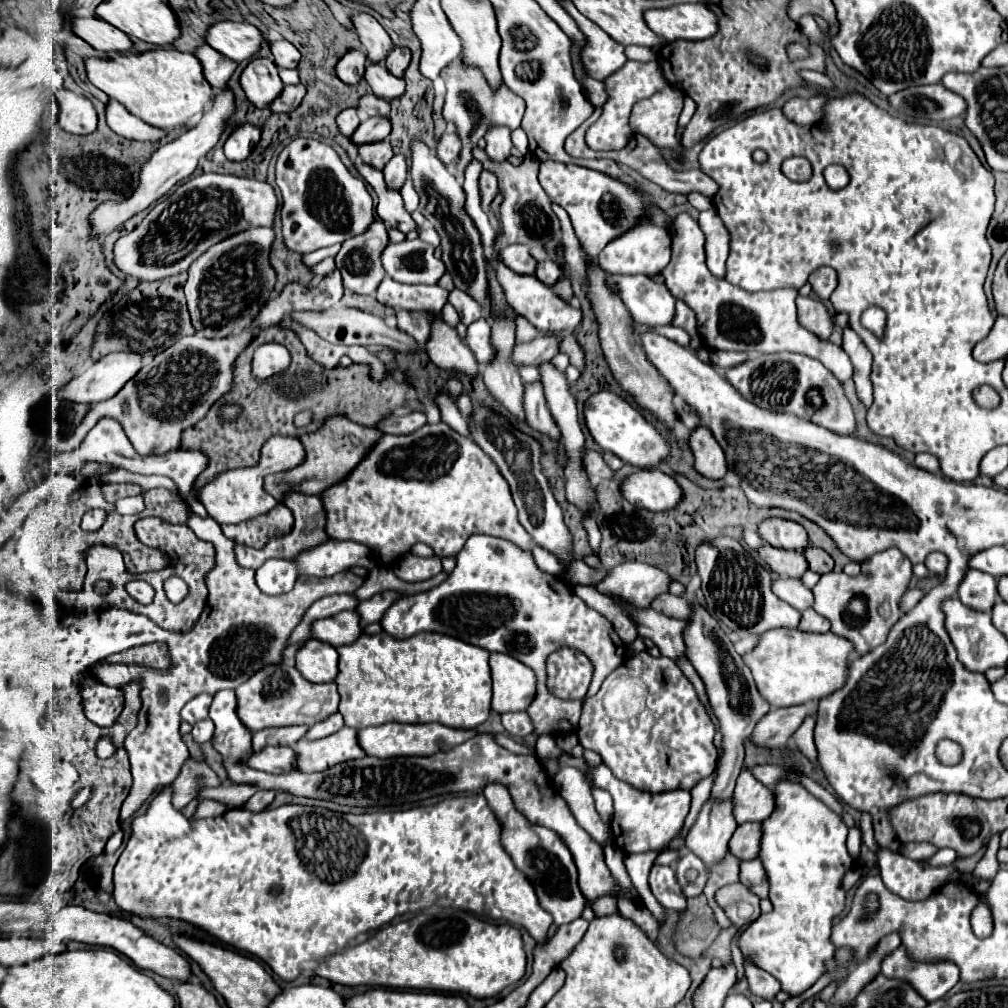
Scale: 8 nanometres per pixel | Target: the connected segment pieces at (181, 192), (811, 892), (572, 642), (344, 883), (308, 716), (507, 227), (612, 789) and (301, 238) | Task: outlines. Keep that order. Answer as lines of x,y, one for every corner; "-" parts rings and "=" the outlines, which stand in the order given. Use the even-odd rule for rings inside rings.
216,172
200,174
180,184
150,210
140,226
116,242
114,264
142,282
176,276
188,272
190,264
208,252
210,246
256,226
272,228
276,210
276,192
266,182
=
780,780
772,794
776,806
762,822
758,856
768,876
774,910
748,926
740,936
740,950
770,972
780,982
782,992
794,998
824,974
824,962
836,952
830,942
830,928
834,916
844,910
846,892
840,888
840,878
852,868
852,858
846,850
848,826
844,820
822,800
814,798
800,782
=
472,534
456,560
454,572
440,586
394,600
380,620
384,632
394,638
410,638
418,632
440,632
476,644
488,652
502,652
518,658
536,674
536,696
526,708
536,736
562,736
572,732
578,726
584,700
560,700
548,694
544,686
544,662
550,652
562,646
584,652
594,664
594,676
586,696
594,696
604,678
624,662
624,642
610,620
588,608
562,578
542,572
532,552
522,550
510,540
-
496,548
500,548
502,554
498,554
=
172,786
162,788
148,804
148,810
134,818
132,822
132,834
130,840
114,868
114,898
116,904
134,916
140,918
176,918
188,924
194,924
196,928
208,932
210,936
218,938
222,944
228,944
236,950
244,950
266,962
274,974
278,974
282,980
290,982
298,976
298,968
306,960
322,960
326,956
332,956
334,952
346,948
348,940
354,940
358,934
378,930
380,926
392,922
394,916
400,916
404,912
418,912
432,904
450,906
450,908
462,908
468,912
474,912
476,916
488,916
492,920
506,920
518,926
524,926
530,936
536,942
546,940
546,932
552,924
552,918
548,912
544,912
538,902
536,894
532,890
532,884
520,874
520,870
514,866
510,856
500,844
500,822
492,814
492,810
486,804
486,798
482,794
466,796
466,798
452,798
444,800
434,806
422,806
412,810
397,810
396,812
372,812
360,814
340,814
326,810
326,808
314,808
314,806
294,806
286,804
280,808
266,808
262,812
250,812
246,808
232,808
224,816
216,818
198,818
190,820
182,812
178,812
172,806
=
280,662
278,666
266,666
266,670
260,670
250,678
250,682
244,682
238,686
238,714
242,716
242,722
250,730
262,730
270,726
314,726
326,716
334,714
338,710
338,690
334,682
330,684
312,684
306,678
300,676
300,672
290,662
=
480,146
472,148
472,156
478,162
482,162
486,170
494,172
500,180
500,190
502,190
504,200
500,204
498,214
500,214
502,230
504,230
504,236
508,238
508,244
542,244
548,240
556,240
560,236
560,222
550,208
548,194
542,190
538,182
538,166
540,166
538,160
534,160
528,154
520,166
512,166
508,160
494,162
486,154
486,150
=
600,764
592,772
592,780
598,788
604,788
614,798
614,816
610,820
612,828
612,844
616,844
622,852
629,854
648,852
648,850
660,850
660,848
682,848
684,842
678,838
678,832
682,830
684,818
690,810
690,792
688,790
670,790
670,794
640,794
640,790
634,790
632,786
626,786
626,782
618,782
610,770
=
312,138
292,140
278,156
276,184
282,192
282,234
290,250
306,254
364,234
376,220
364,180
354,176
340,156

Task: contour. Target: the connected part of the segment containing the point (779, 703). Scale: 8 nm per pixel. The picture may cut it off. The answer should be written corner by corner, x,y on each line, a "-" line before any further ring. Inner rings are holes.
774,628
760,636
758,644
742,656
750,668
760,696
774,708
804,704
814,698
824,698
842,686
846,680
848,656
852,644
846,638
838,638
832,632
812,634
798,628

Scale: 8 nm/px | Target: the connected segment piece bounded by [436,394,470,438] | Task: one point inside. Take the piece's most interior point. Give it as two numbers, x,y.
451,415

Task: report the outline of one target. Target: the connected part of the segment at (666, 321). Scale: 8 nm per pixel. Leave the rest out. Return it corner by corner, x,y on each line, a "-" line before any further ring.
612,274
608,282
618,288
618,294
622,294
622,302
636,324
672,326
676,318
676,298
664,282
652,278
622,278
616,274

